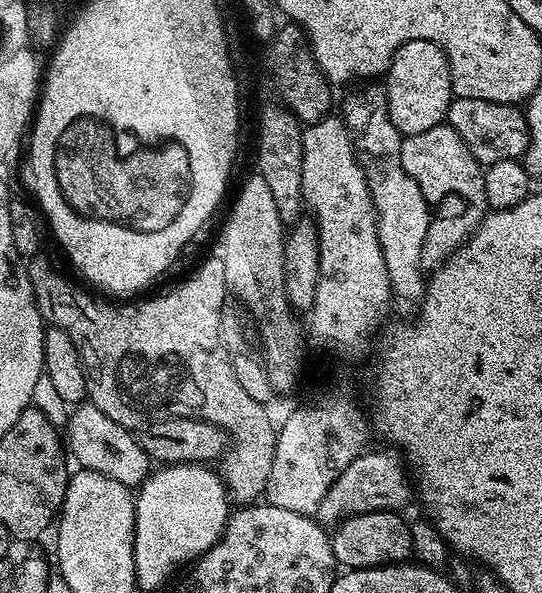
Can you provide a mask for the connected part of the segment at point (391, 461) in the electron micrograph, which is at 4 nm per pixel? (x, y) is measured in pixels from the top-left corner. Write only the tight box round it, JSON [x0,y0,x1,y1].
[315,449,415,525]

